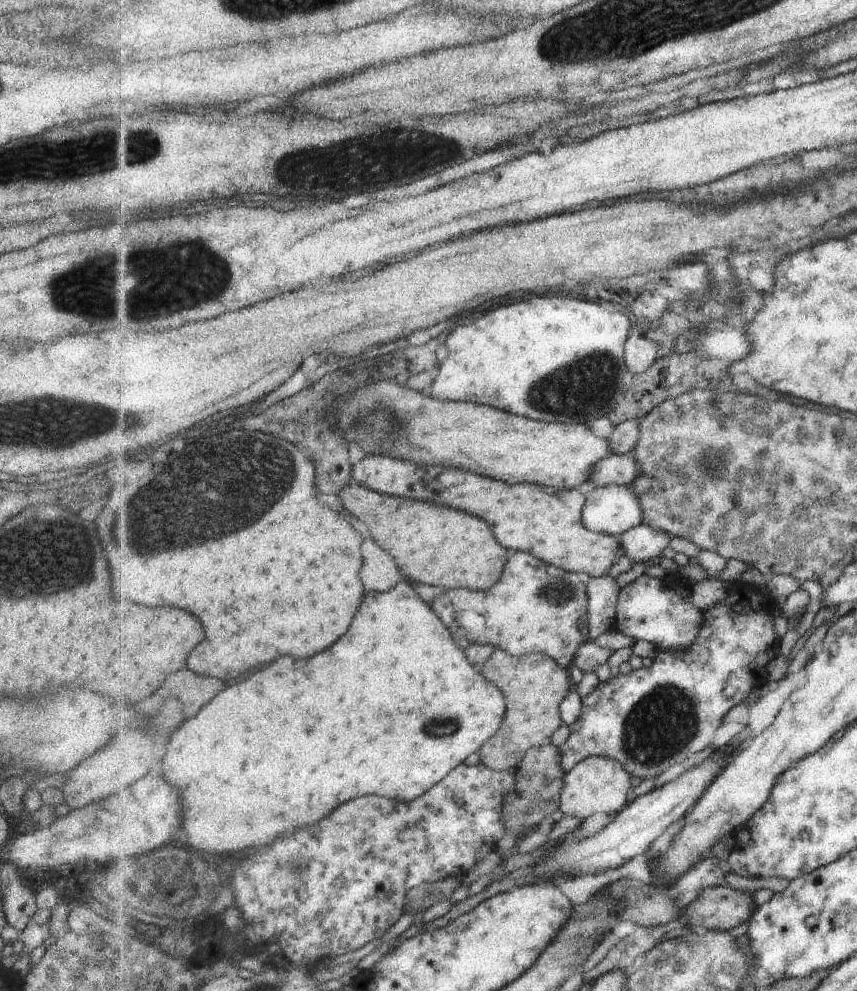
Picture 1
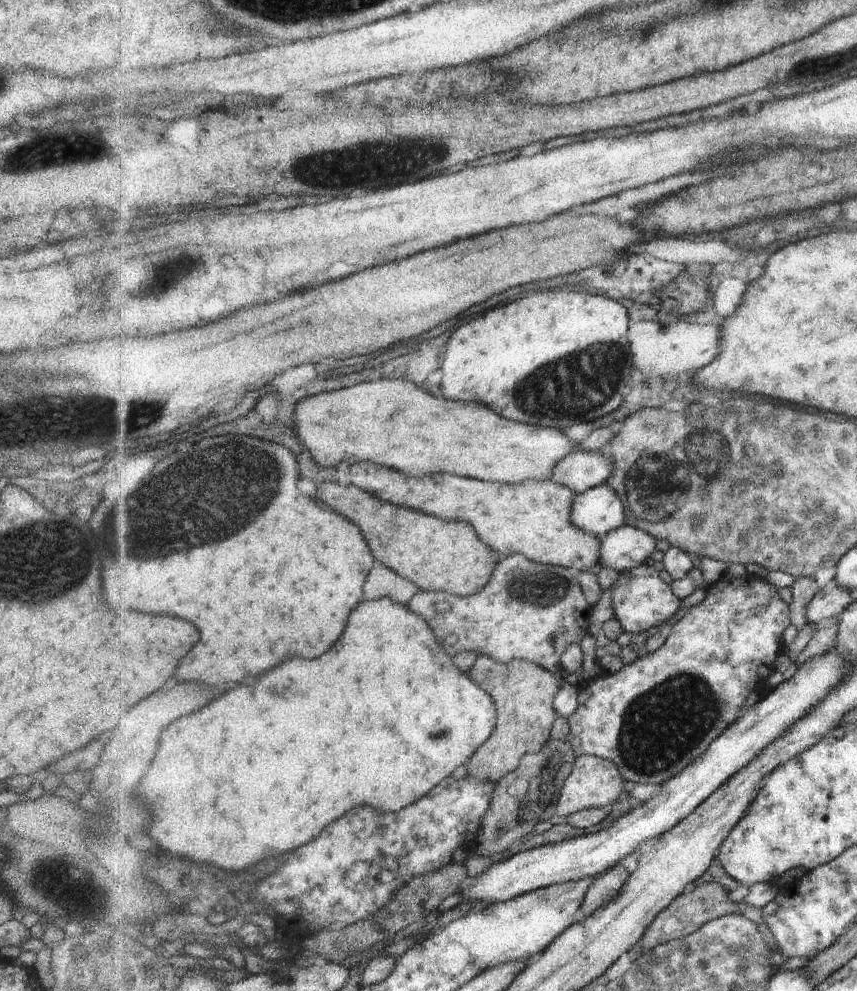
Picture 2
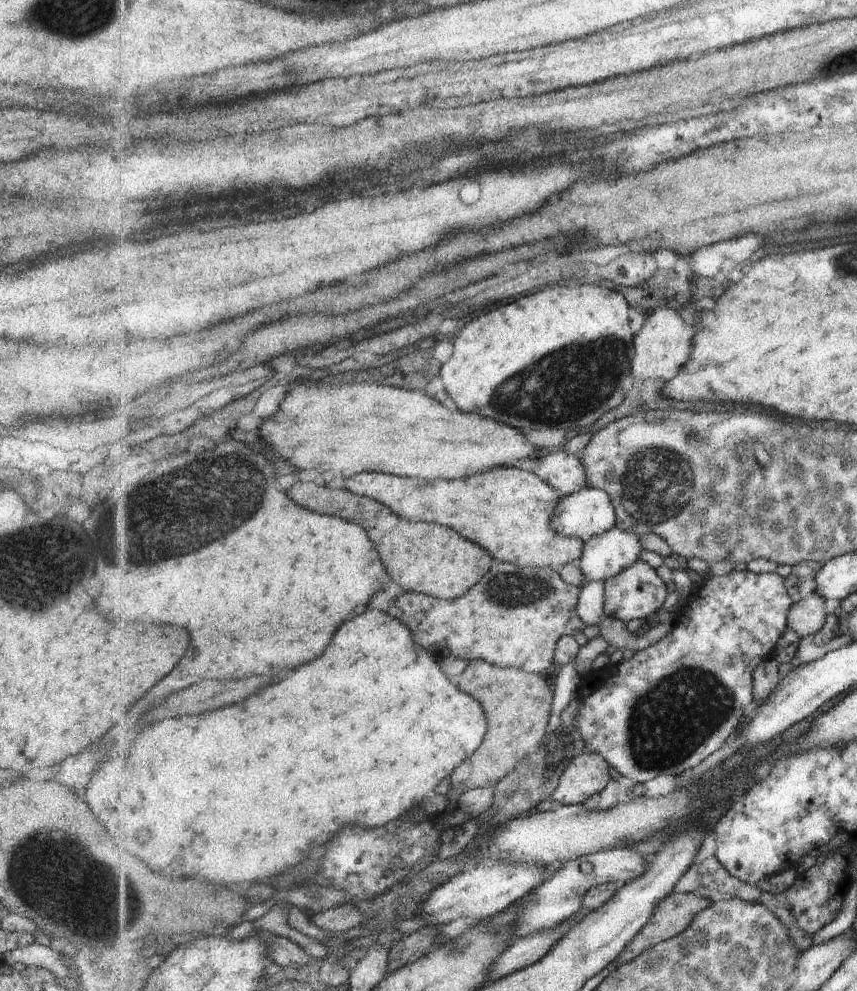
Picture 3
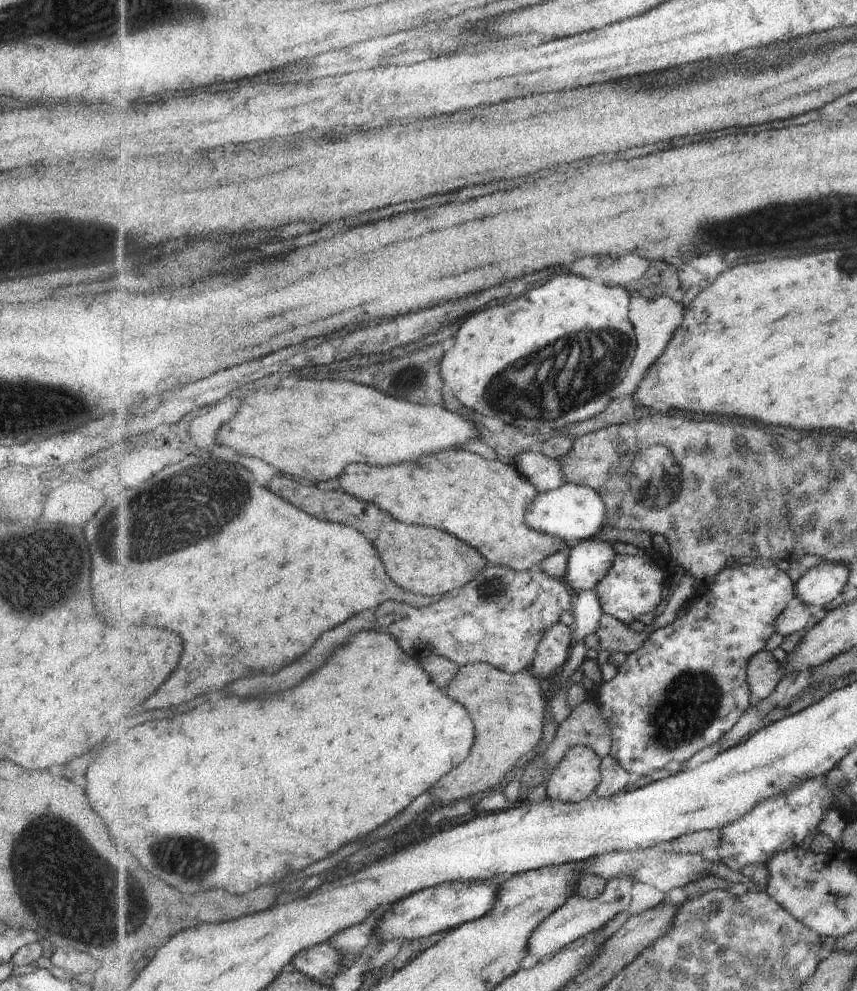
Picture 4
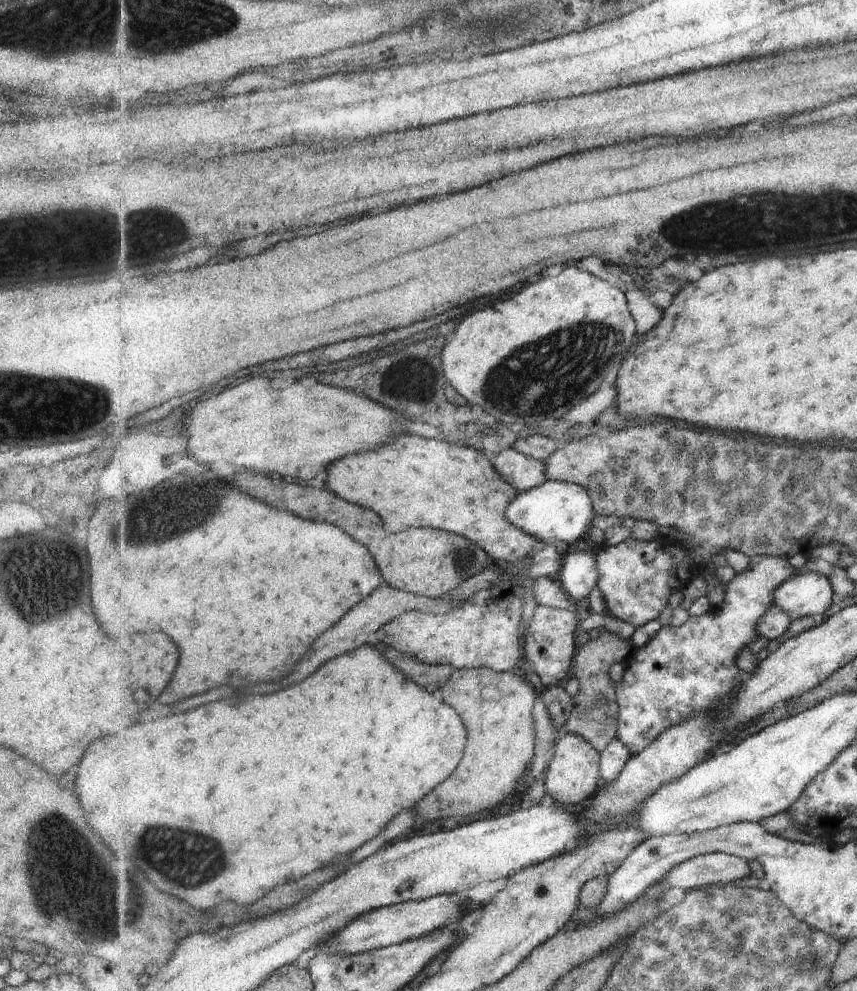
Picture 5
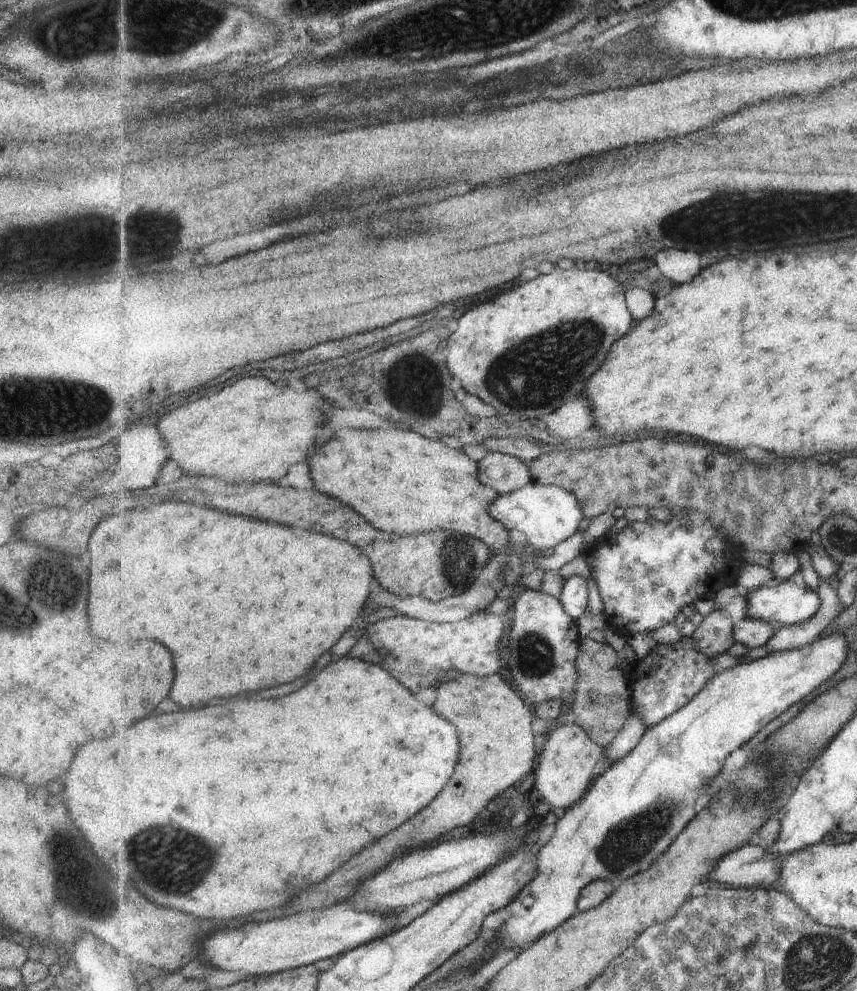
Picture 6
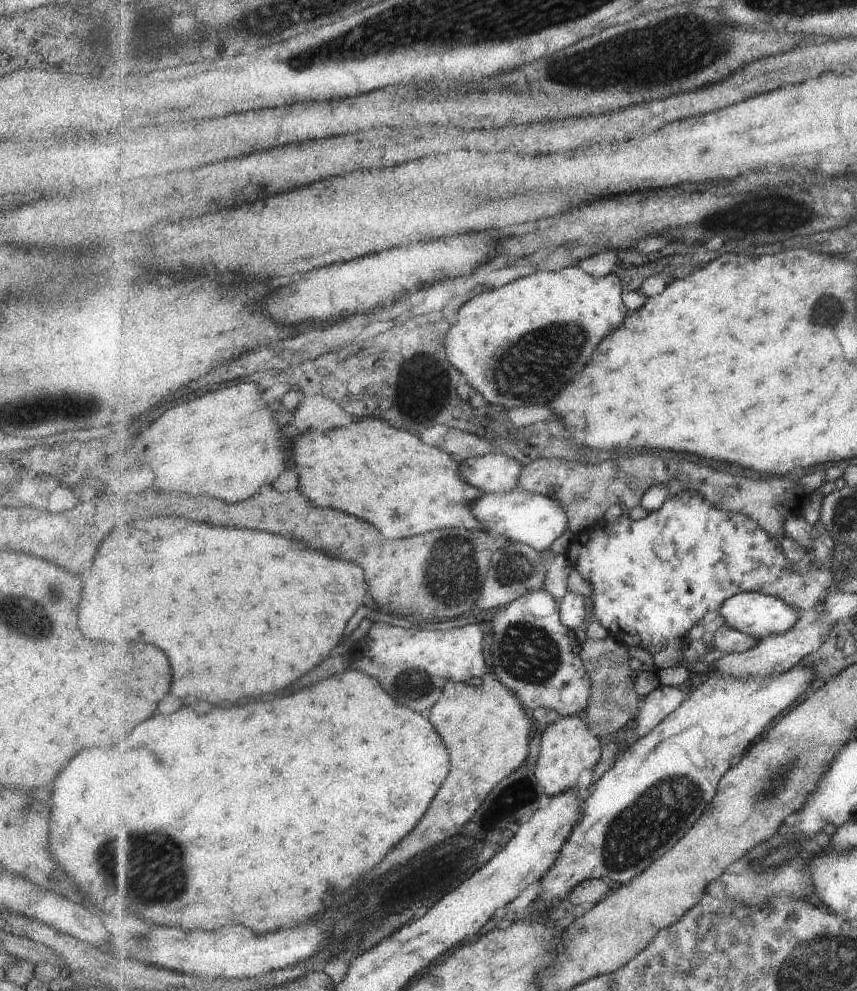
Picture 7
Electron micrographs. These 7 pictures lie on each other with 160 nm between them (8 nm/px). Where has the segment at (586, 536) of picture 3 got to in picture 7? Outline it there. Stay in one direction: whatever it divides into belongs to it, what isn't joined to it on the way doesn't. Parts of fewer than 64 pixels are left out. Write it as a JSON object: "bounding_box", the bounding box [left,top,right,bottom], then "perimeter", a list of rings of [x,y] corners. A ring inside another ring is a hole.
{"bounding_box":[472,488,570,552],"perimeter":[[[520,488],[506,493],[483,493],[472,502],[472,513],[489,534],[500,540],[529,544],[539,552],[551,548],[551,544],[570,528],[568,514],[558,500]]]}

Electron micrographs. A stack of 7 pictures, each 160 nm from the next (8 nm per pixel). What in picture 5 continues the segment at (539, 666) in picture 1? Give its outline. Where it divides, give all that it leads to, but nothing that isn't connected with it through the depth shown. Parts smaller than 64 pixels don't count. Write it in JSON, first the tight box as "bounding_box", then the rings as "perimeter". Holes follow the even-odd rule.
{"bounding_box":[412,668,539,822],"perimeter":[[[488,668],[454,669],[450,681],[442,690],[445,702],[457,708],[465,720],[471,738],[468,738],[462,764],[453,776],[412,810],[417,814],[417,820],[425,822],[443,820],[443,812],[451,812],[447,816],[473,816],[499,806],[507,794],[515,790],[519,778],[527,773],[525,770],[533,764],[535,754],[533,713],[539,694],[521,672],[500,673]],[[473,692],[481,692],[481,696],[493,696],[491,692],[497,692],[501,702],[497,702],[497,706],[473,706],[473,696],[479,696]]]}

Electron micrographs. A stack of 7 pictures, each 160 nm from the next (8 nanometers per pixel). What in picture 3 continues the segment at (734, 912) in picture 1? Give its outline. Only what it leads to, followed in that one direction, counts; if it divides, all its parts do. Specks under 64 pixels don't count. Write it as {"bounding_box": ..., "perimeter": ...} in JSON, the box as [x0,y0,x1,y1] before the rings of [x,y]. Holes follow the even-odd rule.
{"bounding_box":[615,894,713,968],"perimeter":[[[671,894],[669,898],[665,898],[665,900],[655,908],[655,914],[649,921],[649,924],[631,940],[627,948],[621,953],[621,956],[617,958],[615,961],[616,968],[620,965],[631,963],[637,957],[646,953],[650,948],[657,946],[659,943],[679,936],[682,932],[685,932],[704,911],[711,908],[711,906],[713,906],[713,902],[705,896],[699,896],[699,894]]]}

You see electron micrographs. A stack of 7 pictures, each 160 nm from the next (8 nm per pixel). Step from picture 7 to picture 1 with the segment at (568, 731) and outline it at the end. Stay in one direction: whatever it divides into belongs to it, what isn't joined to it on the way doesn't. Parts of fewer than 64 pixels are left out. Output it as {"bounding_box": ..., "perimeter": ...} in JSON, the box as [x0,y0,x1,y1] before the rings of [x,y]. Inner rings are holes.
{"bounding_box":[560,756,633,820],"perimeter":[[[591,756],[566,774],[560,810],[564,815],[575,816],[581,820],[598,812],[619,814],[627,806],[627,796],[629,796],[629,790],[633,788],[632,777],[625,770],[623,762],[605,756]]]}

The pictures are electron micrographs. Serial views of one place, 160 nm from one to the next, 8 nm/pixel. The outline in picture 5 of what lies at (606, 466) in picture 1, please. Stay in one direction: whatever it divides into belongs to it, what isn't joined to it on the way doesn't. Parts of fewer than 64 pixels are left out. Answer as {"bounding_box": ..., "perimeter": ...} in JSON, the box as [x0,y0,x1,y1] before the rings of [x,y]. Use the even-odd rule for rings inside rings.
{"bounding_box":[487,448,548,492],"perimeter":[[[513,448],[487,453],[498,473],[520,492],[531,490],[548,480],[544,461],[529,458]]]}

